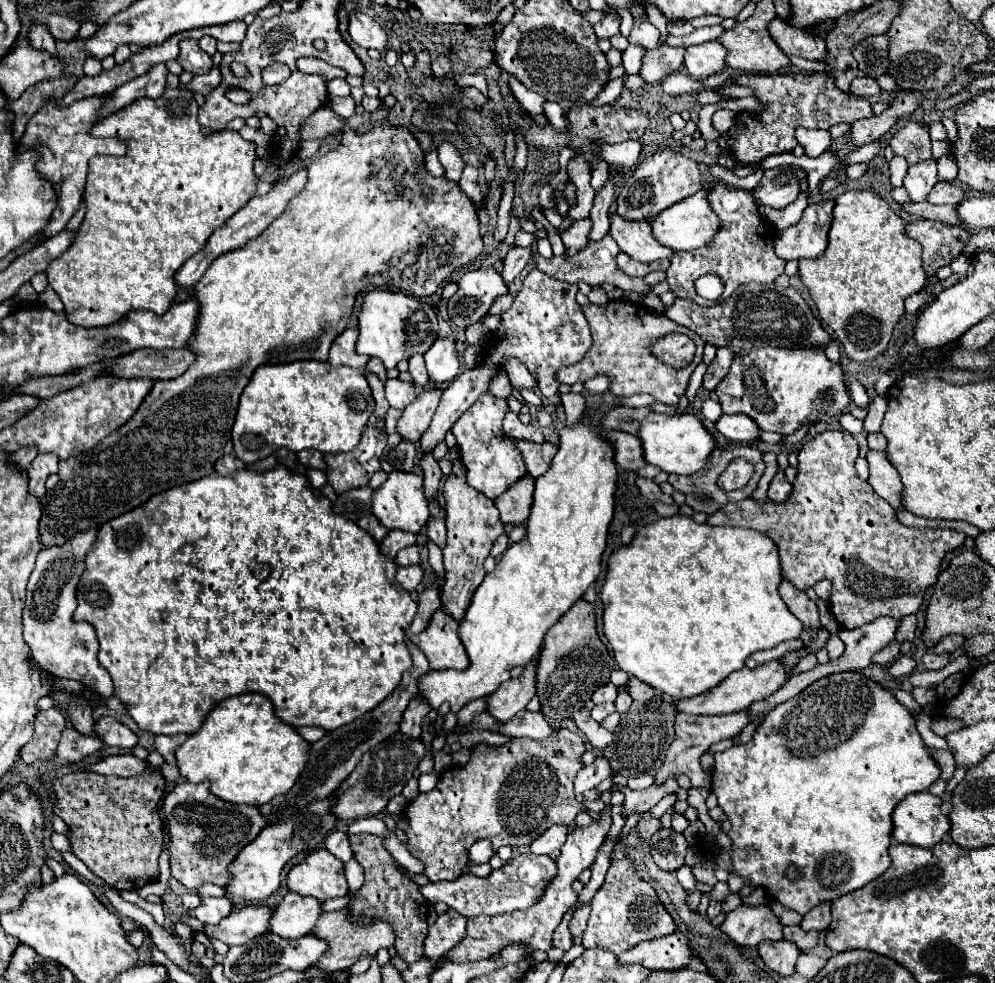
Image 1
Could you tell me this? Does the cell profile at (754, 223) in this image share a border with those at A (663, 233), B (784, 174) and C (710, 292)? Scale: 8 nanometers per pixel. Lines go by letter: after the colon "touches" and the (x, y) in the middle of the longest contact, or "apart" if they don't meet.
A: touches (715, 235)
B: touches (754, 198)
C: touches (702, 296)

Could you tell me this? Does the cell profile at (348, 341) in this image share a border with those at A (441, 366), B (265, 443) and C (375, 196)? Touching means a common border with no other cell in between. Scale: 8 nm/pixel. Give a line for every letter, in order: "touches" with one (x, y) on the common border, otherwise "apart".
A: apart
B: touches (344, 365)
C: touches (332, 342)

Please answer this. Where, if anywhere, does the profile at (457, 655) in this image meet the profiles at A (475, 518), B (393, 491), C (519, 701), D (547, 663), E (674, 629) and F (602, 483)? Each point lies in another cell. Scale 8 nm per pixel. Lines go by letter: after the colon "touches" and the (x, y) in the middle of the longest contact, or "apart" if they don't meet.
A: touches (449, 614)
B: apart
C: apart
D: apart
E: apart
F: touches (465, 652)

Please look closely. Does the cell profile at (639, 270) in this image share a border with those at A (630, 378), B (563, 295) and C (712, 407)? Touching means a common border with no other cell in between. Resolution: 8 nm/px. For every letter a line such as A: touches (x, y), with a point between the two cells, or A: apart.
A: apart
B: apart
C: apart

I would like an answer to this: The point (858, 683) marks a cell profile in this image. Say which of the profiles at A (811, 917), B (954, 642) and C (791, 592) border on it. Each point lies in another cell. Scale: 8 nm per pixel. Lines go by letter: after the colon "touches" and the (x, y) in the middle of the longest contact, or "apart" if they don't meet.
A: touches (816, 904)
B: apart
C: apart

